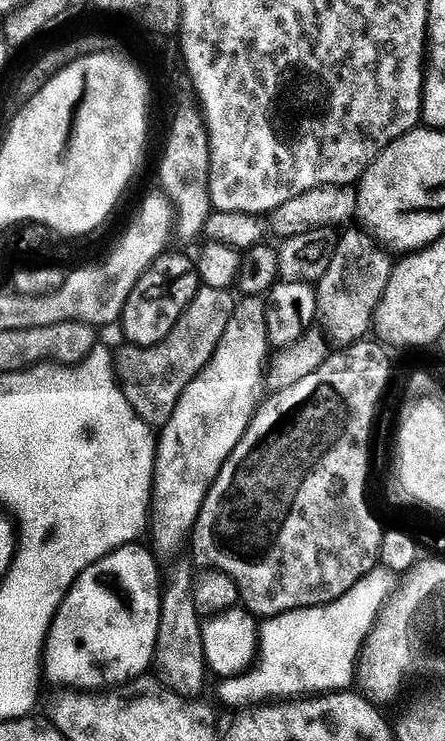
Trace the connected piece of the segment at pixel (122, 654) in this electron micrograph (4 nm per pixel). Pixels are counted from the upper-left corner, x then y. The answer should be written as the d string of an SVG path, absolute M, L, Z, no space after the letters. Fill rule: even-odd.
M140 547L140 556L118 556L110 553L106 562L100 561L96 582L80 584L77 580L72 589L64 597L56 617L52 620L52 628L48 631L48 639L42 648L42 672L56 684L65 684L68 690L100 690L104 684L104 675L112 671L116 680L124 680L127 676L140 676L151 669L156 655L156 639L160 629L160 602L162 599L162 580L156 557L147 547Z

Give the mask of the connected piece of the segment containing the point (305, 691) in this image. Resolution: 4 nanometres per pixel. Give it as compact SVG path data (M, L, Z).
M371 583L353 588L351 593L343 596L335 606L300 608L296 612L287 612L281 616L265 619L260 628L258 663L251 670L243 673L238 682L232 678L225 679L221 683L224 684L220 688L221 698L224 700L244 700L247 696L304 698L309 694L327 694L351 689L356 675L358 655L382 607L382 596L380 600L379 590Z

